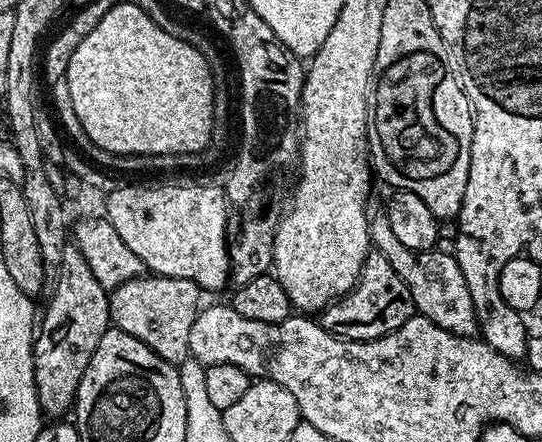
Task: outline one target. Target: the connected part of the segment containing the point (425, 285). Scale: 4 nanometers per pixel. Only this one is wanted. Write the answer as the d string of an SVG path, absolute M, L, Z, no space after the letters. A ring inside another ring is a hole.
M373 213L368 223L370 242L377 250L381 250L390 260L390 265L398 276L402 276L404 283L410 288L410 296L414 296L416 314L419 317L438 324L438 328L446 328L452 334L463 338L473 337L477 333L476 313L474 300L470 300L470 287L466 284L466 276L462 276L462 268L458 268L455 253L448 254L441 248L431 250L415 250L406 248L388 223L387 213Z

